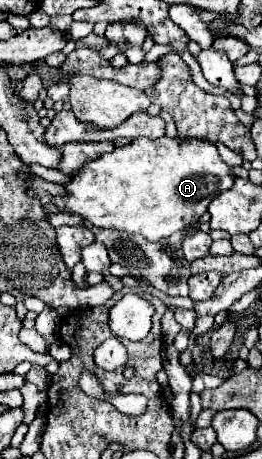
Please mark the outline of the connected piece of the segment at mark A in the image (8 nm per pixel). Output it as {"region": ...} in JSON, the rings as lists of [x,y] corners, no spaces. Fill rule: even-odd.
{"region":[[[137,138],[111,154],[87,162],[65,186],[69,196],[57,196],[55,204],[65,212],[81,214],[99,228],[115,228],[141,234],[151,242],[167,238],[195,224],[215,196],[233,186],[233,168],[227,166],[213,142]]]}

